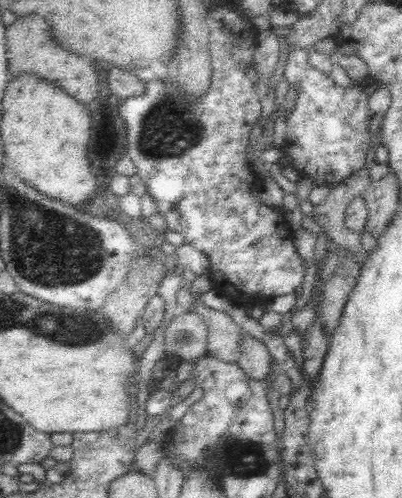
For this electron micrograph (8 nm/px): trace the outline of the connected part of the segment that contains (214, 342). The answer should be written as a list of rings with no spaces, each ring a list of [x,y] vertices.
[[[194,295],[190,312],[198,314],[208,329],[206,354],[227,363],[236,363],[240,356],[243,328],[233,322],[228,314],[216,311]]]

